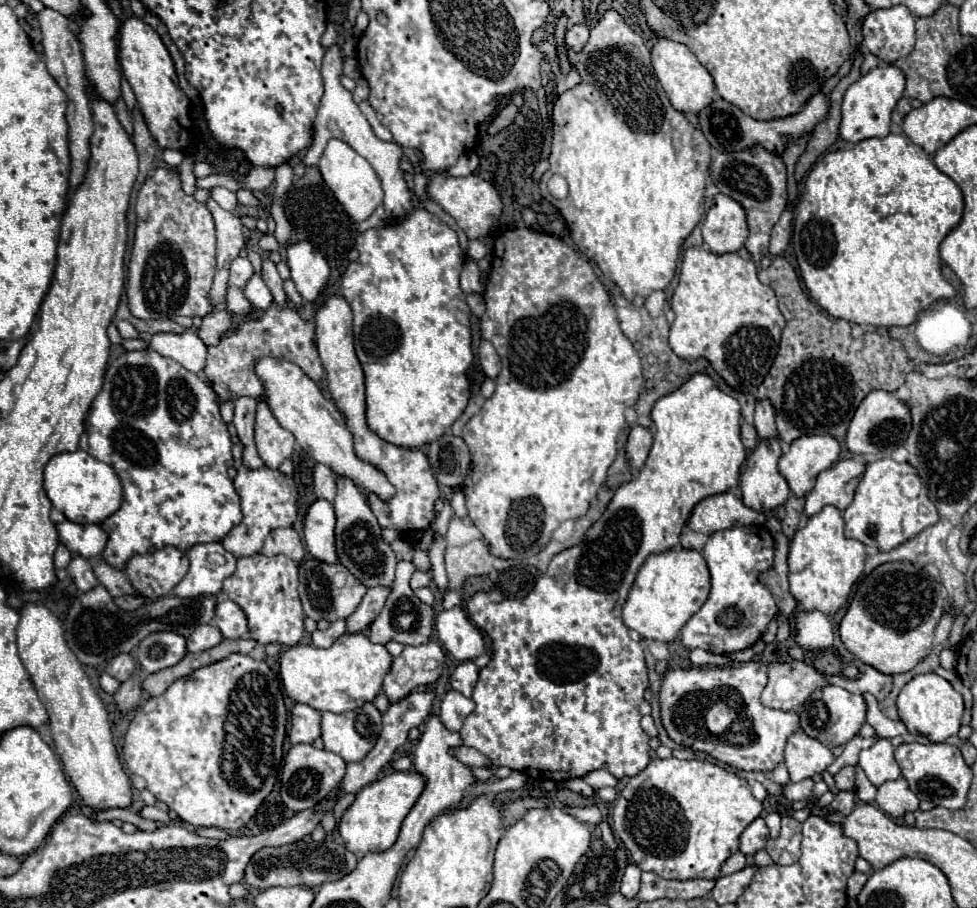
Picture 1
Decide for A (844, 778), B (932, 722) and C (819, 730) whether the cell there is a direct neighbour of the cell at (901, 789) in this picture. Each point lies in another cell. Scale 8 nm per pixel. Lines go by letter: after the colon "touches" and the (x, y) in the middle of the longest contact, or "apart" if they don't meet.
A: apart
B: apart
C: apart

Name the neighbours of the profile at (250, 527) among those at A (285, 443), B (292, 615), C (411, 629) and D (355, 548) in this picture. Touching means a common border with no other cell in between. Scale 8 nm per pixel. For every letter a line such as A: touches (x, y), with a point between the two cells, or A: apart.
A: touches (271, 468)
B: touches (248, 555)
C: apart
D: apart

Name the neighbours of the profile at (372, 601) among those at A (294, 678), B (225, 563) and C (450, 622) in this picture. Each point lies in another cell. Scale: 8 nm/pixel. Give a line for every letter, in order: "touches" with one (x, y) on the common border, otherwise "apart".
A: touches (355, 632)
B: apart
C: apart

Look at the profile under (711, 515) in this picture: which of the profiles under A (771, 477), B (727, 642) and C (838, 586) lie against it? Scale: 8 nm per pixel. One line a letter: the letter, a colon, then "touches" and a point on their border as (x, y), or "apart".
A: touches (751, 508)
B: touches (734, 526)
C: apart

